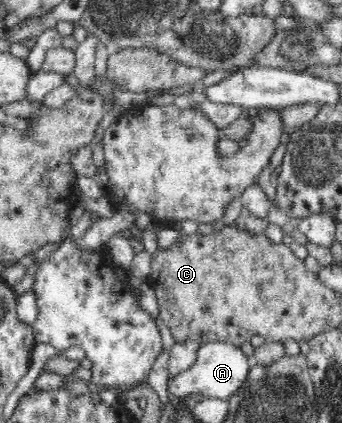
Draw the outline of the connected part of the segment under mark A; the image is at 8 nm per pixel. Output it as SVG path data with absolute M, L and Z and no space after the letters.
M211 341L201 344L195 362L187 370L171 376L167 382L168 393L175 398L200 394L205 398L227 401L243 385L250 370L247 356L241 349L228 341Z

